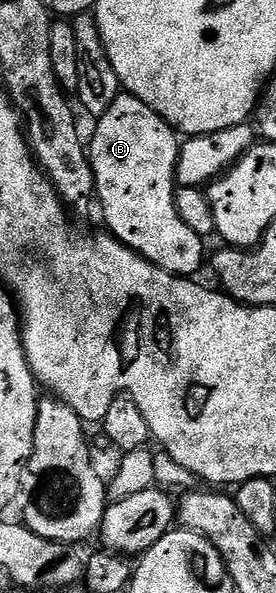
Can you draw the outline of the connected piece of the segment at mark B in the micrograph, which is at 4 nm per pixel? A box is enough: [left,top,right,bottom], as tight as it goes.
[88,92,207,276]

